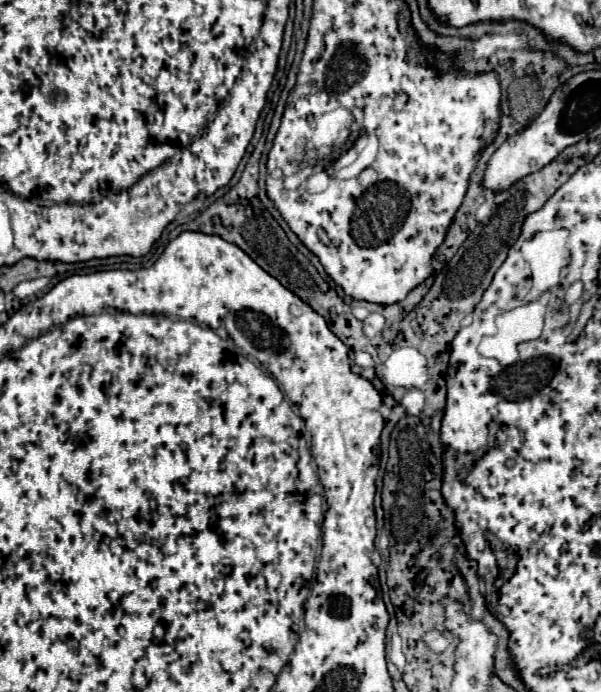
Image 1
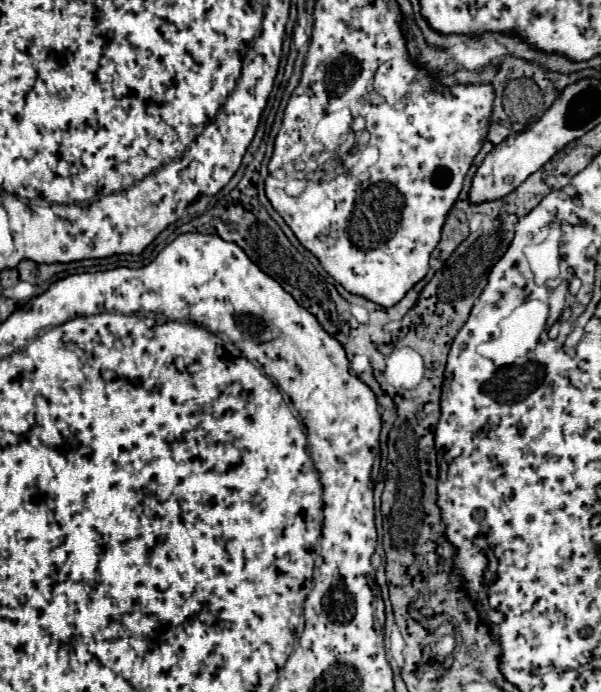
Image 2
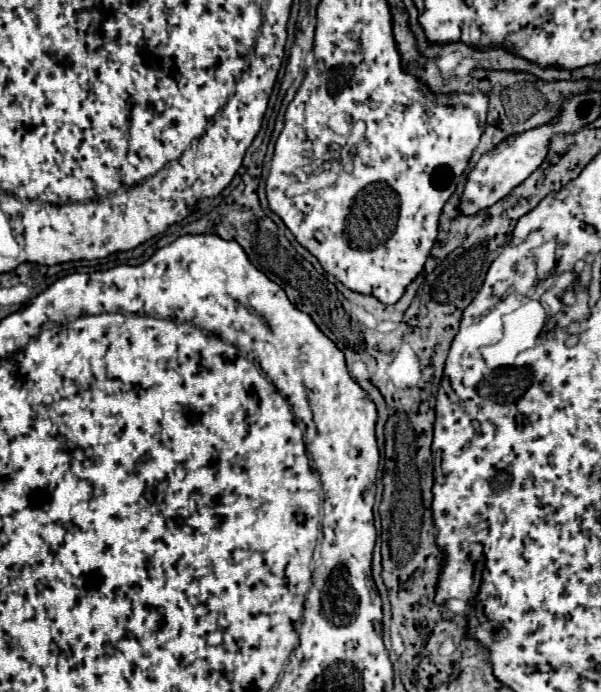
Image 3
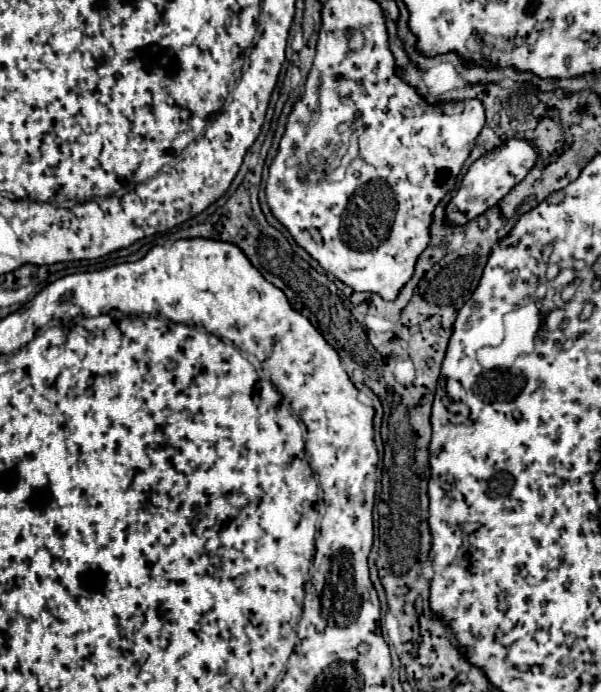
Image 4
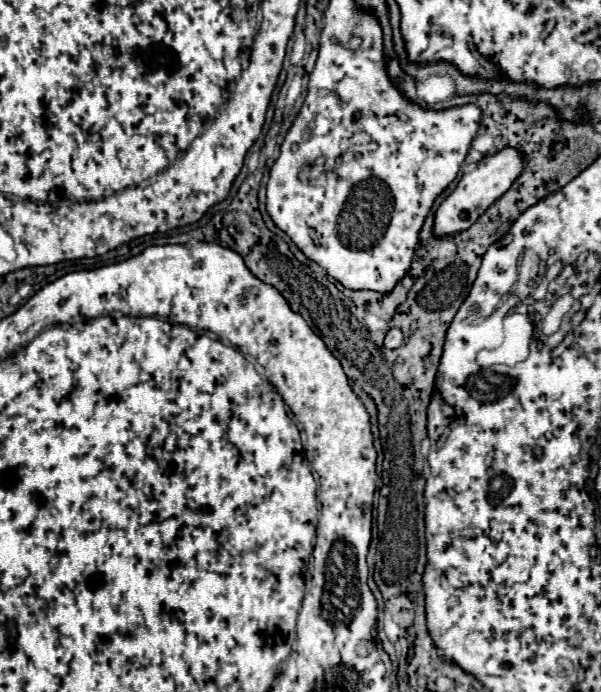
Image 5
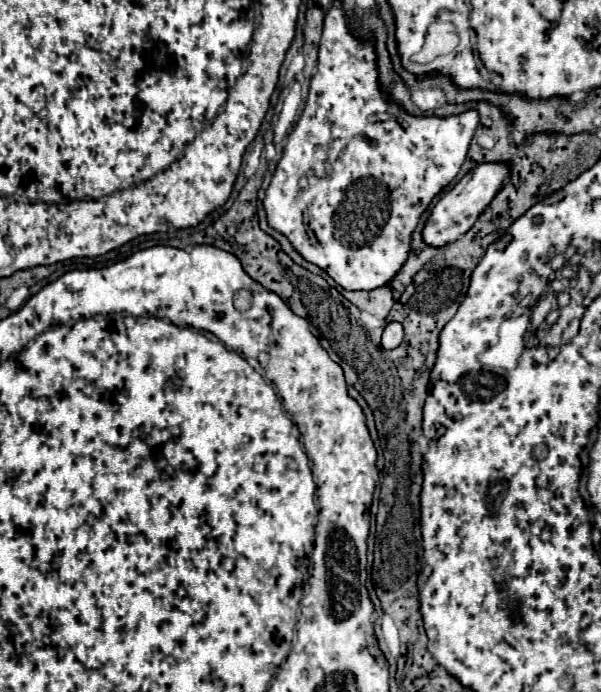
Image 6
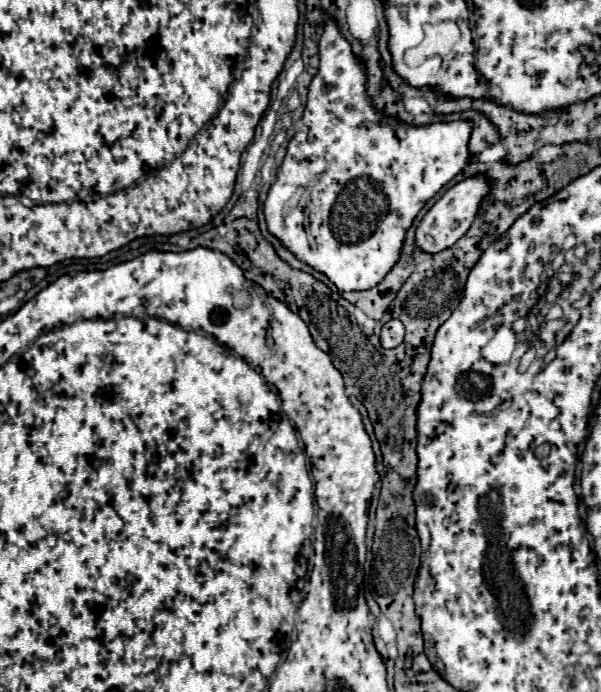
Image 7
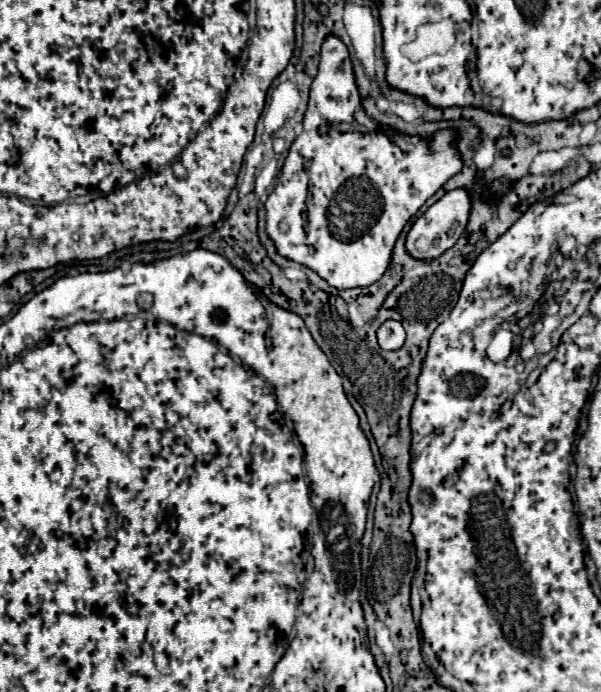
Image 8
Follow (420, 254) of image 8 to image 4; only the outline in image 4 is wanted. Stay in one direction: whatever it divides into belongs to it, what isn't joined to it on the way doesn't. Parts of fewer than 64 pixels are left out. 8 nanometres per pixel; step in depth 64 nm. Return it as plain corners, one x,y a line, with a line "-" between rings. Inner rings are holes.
526,138
506,140
492,152
486,152
466,172
460,190
456,192
456,196
450,200
450,204
446,208
446,222
468,224
476,216
484,214
488,208
492,208
496,202
500,202
516,184
520,184
526,178
526,174
534,168
536,160
538,160
538,152
536,152
534,144

